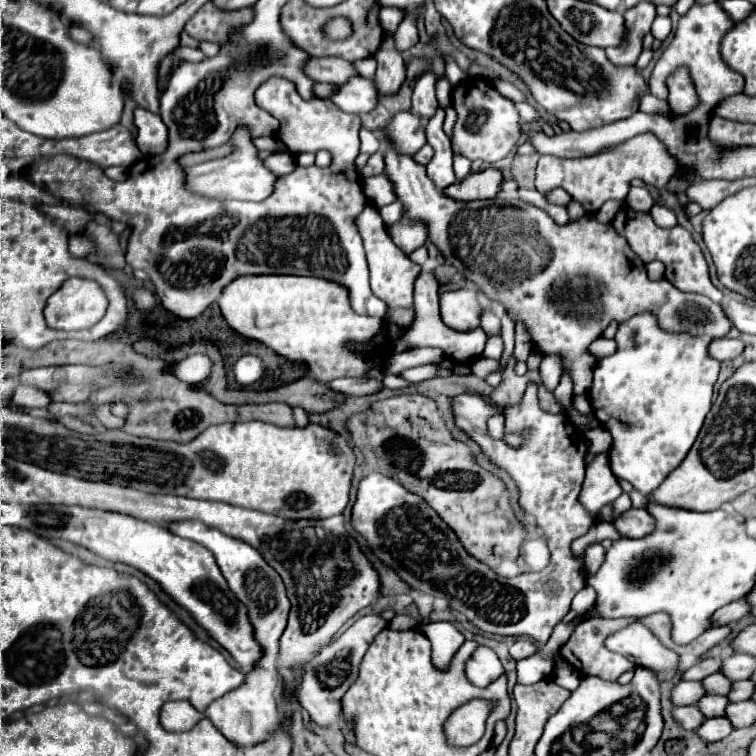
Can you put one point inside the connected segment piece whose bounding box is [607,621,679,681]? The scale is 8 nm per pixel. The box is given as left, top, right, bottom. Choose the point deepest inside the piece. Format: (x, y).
(636, 641)

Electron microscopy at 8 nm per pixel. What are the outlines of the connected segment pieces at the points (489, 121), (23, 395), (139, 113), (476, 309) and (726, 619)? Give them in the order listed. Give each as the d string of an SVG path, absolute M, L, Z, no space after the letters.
M467 77L453 89L453 103L457 111L457 123L453 127L453 151L465 157L483 159L495 163L503 159L511 149L515 149L521 137L521 117L515 103L503 97L491 83L479 77Z
M19 383L19 385L15 387L13 399L15 399L15 403L21 405L21 407L45 407L45 405L51 403L49 393L43 393L39 387L25 385L25 383Z
M137 107L133 123L137 125L137 131L139 131L137 145L139 145L141 153L159 155L167 149L167 127L159 115L155 115L143 107Z
M477 289L445 291L441 295L441 319L451 329L471 331L479 327L479 317L485 311L485 297Z
M737 599L725 607L721 607L719 611L715 611L715 615L711 617L713 625L729 625L729 623L735 623L739 619L743 619L745 615L751 613L751 607L747 603L747 599Z

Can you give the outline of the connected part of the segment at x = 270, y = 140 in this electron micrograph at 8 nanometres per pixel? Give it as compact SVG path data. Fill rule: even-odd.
M259 137L259 139L255 139L253 141L255 143L255 147L261 151L261 149L267 149L267 151L287 151L281 143L279 143L279 139L275 139L275 137Z

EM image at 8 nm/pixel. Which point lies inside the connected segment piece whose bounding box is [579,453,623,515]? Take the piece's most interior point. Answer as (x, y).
(601, 487)

